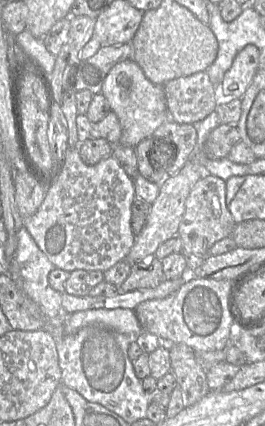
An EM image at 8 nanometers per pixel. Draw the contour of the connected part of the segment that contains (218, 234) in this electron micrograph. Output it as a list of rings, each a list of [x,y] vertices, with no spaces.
[[[204,173],[203,177],[195,183],[185,201],[185,211],[177,234],[183,244],[182,252],[191,252],[206,257],[216,242],[231,236],[235,224],[226,204],[226,181],[218,176]]]

